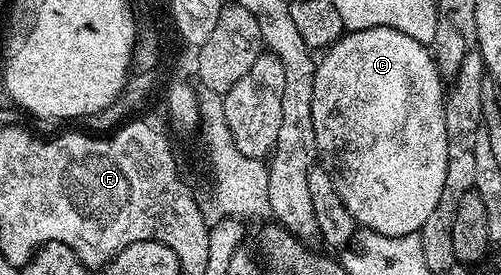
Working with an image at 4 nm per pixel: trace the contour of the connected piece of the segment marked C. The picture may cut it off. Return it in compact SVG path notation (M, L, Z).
M386 26L367 28L357 32L348 32L340 37L331 48L319 57L316 73L314 74L314 98L312 99L312 129L316 139L316 147L321 153L333 152L336 155L336 172L331 178L336 184L338 198L350 210L361 229L368 229L380 235L402 236L419 233L420 227L430 218L434 206L438 206L438 198L442 198L442 186L446 182L446 118L444 117L444 98L446 84L439 70L436 69L436 58L432 55L429 45L410 38L410 34L402 34L402 30L394 30Z

